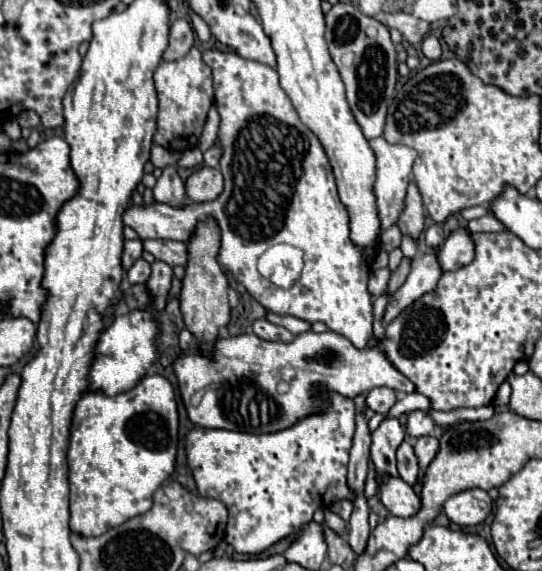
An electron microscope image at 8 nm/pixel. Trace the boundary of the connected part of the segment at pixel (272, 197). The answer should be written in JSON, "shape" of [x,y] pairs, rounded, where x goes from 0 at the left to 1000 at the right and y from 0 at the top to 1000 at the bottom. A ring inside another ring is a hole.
{"shape":[[[382,88],[375,95],[375,105],[393,123],[397,186],[408,203],[400,252],[411,263],[404,280],[404,298],[415,315],[415,333],[404,340],[404,347],[389,354],[371,354],[352,361],[341,357],[334,364],[293,357],[293,354],[286,354],[282,361],[238,361],[227,375],[227,389],[242,396],[260,420],[301,417],[301,420],[349,424],[367,389],[382,382],[397,382],[408,403],[408,434],[400,441],[400,459],[415,473],[423,473],[430,487],[441,497],[448,497],[452,508],[489,543],[515,553],[533,550],[566,564],[585,564],[585,560],[600,564],[607,578],[644,592],[655,609],[673,609],[685,592],[685,560],[688,560],[688,532],[677,511],[681,473],[673,480],[666,462],[666,441],[644,420],[644,378],[637,361],[625,354],[618,312],[614,312],[596,256],[589,252],[585,238],[552,210],[533,168],[515,151],[507,119],[470,105],[452,105],[437,95],[411,95],[397,88]],[[526,259],[541,259],[544,266],[533,273],[522,273]],[[537,273],[555,273],[552,280],[555,305],[537,326],[537,343],[522,347],[522,326],[526,326],[522,305],[526,298],[537,298],[533,294],[537,287],[522,287],[522,284],[526,280],[537,284]],[[507,427],[533,427],[559,438],[559,487],[552,487],[541,504],[511,504],[504,494],[496,494],[474,476],[478,448]]]}

